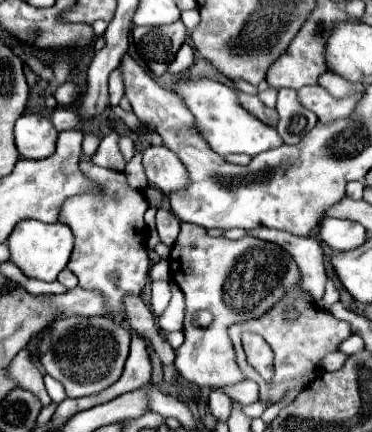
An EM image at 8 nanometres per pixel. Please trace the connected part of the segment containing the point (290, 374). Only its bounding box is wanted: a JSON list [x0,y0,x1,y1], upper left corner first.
[230,290,350,404]

